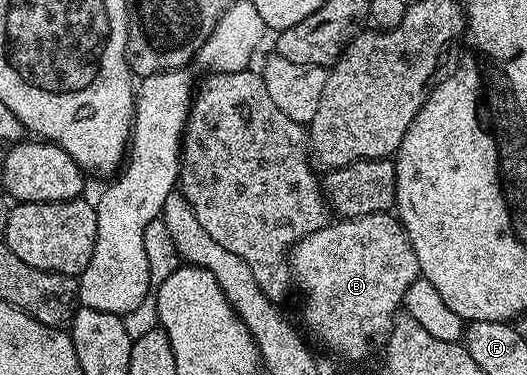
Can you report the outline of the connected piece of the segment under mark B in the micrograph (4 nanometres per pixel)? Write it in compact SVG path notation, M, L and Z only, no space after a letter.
M380 211L367 217L358 219L341 219L330 222L328 225L319 228L317 231L310 231L294 245L289 252L289 265L292 278L301 286L301 291L305 294L305 323L309 326L309 331L325 347L330 347L337 355L346 355L349 359L361 359L364 355L369 355L372 351L380 352L389 339L389 331L393 327L393 316L402 310L405 302L405 291L419 278L417 269L417 258L415 249L411 249L411 241L407 233L401 227L401 220L396 214Z

